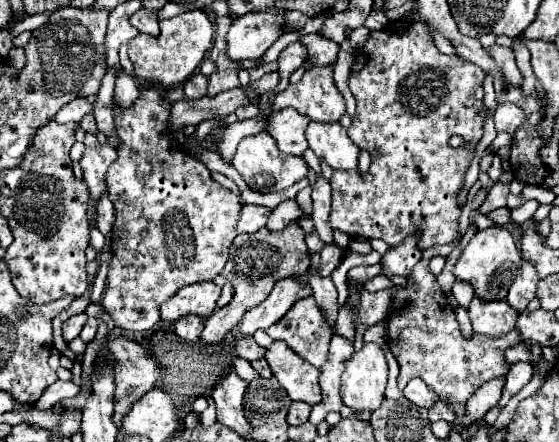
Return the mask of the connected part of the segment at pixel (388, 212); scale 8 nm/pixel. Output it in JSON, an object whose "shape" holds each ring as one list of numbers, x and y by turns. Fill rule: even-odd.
{"shape":[[392,21,388,23,388,27,380,29,380,31,372,31,370,33,370,39,366,41,366,45,356,53,356,61,350,69,350,91,354,93,356,97,356,117,352,119,352,125,348,127,348,135,350,139,360,145,362,149,370,151,372,155,372,165,370,165,370,171,366,173,366,177,360,177,356,171,334,171,332,175,332,211,330,211,330,225,334,229,340,229,340,231,346,231,350,233,352,237,366,237,366,239,382,239,386,241,388,245,400,245,406,237,410,235,416,235,418,237,418,249,430,249,434,245,444,245,444,243,452,243,452,239,456,239,456,231,458,231,458,217,460,217,460,207,456,203,456,195,458,191,464,187,464,175,470,167,470,161,474,159,476,155,476,145,478,141,482,139,482,123,484,123,484,117,486,117,486,111,484,111,484,105,482,105,482,81,484,81,484,71,466,61,466,59,460,59,456,55,444,55,436,49,434,45,434,39,432,39,432,33,430,29,426,29,424,23,420,21],[452,135,460,135,466,143,460,145,460,147,452,147,448,141]]}

